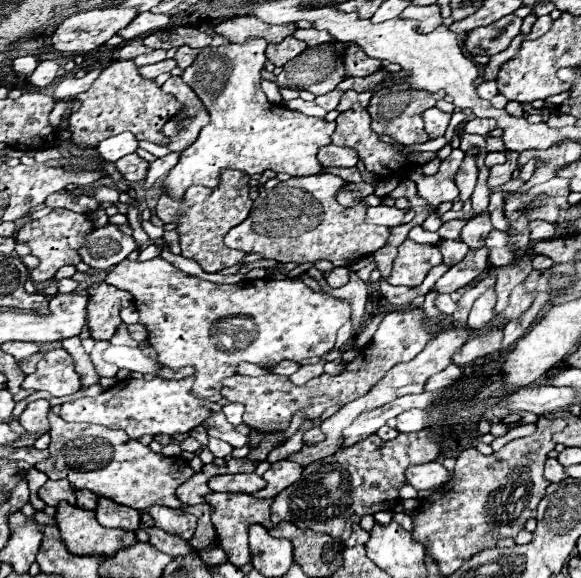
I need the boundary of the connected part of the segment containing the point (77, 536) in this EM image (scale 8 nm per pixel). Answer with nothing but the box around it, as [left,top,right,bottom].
[56,501,136,557]

